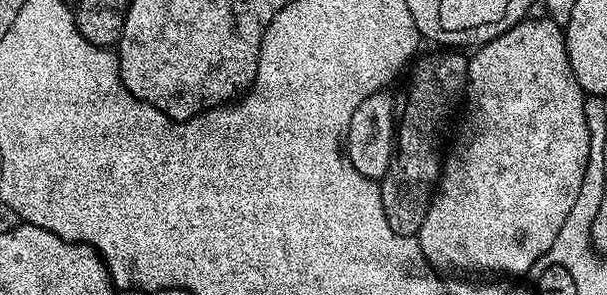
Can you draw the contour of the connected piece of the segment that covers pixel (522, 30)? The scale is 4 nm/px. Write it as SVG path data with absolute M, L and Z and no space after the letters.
M528 16L513 28L501 32L484 46L478 47L470 55L467 63L467 92L465 109L462 111L463 123L455 134L455 143L450 143L445 154L445 161L439 175L439 185L435 187L435 197L431 199L431 207L425 216L425 224L421 224L418 232L419 247L425 252L427 263L437 272L452 270L455 274L496 274L499 278L515 278L518 274L530 275L531 269L541 256L551 249L553 240L568 219L577 201L585 177L586 164L589 160L590 134L586 127L585 108L583 101L585 93L574 78L570 67L569 56L566 54L564 27L550 17L535 18Z

